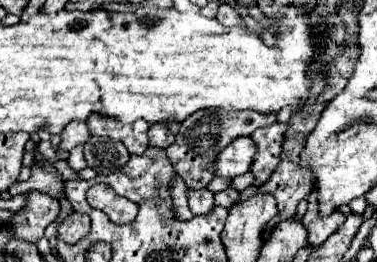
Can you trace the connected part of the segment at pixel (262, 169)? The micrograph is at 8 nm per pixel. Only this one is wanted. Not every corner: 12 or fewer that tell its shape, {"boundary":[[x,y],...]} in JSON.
{"boundary":[[272,123],[252,133],[258,147],[254,185],[266,183],[280,165],[290,123]]}

